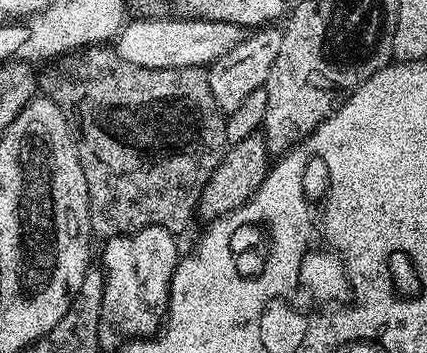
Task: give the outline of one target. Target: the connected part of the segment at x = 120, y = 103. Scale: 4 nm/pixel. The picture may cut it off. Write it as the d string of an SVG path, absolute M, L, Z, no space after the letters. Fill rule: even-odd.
M105 44L88 45L76 49L72 53L63 53L61 57L51 60L45 66L46 70L40 73L40 89L56 107L69 115L76 122L77 132L80 134L78 141L78 154L80 155L80 167L84 167L84 179L88 183L88 199L90 200L90 231L95 238L109 239L119 237L125 233L135 233L144 227L159 225L169 233L181 234L181 229L190 225L190 220L195 220L198 211L198 200L204 191L204 187L210 182L212 171L222 162L226 156L228 142L226 139L226 117L220 107L216 107L216 98L212 95L210 75L205 68L180 67L179 69L149 69L148 67L136 67L136 63L128 63L120 59L120 55L113 49L106 49Z

